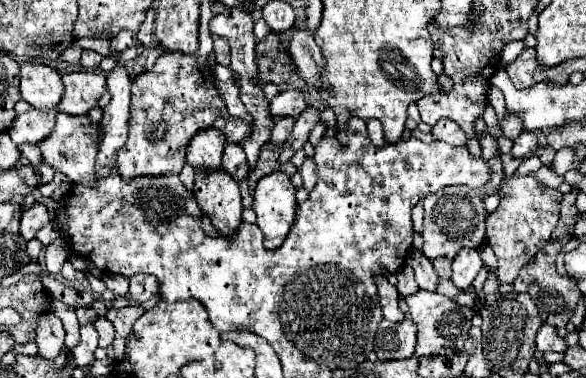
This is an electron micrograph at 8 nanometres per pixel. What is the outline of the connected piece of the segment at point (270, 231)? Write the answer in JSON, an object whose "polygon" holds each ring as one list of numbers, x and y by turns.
{"polygon":[[274,172,264,176,254,192,254,212,256,224,264,232,264,246,276,250,286,240,294,220,296,220,296,188,290,176,284,172]]}

